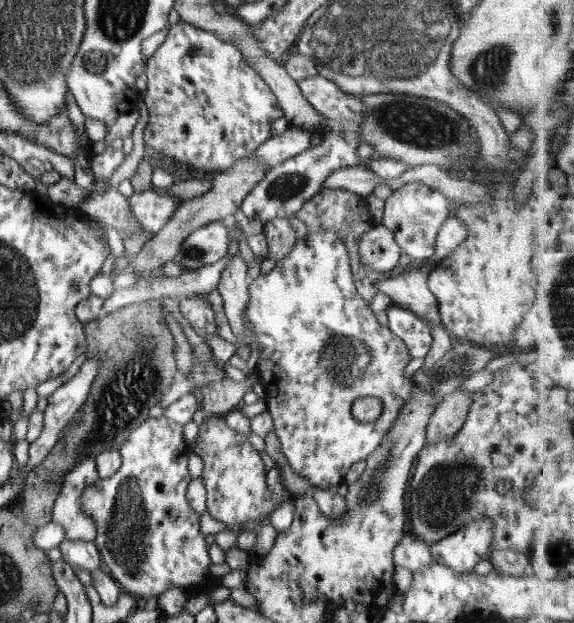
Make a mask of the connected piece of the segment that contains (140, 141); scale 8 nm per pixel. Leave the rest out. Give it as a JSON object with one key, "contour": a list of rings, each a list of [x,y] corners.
{"contour":[[[140,99],[137,104],[140,117],[131,133],[133,139],[133,150],[130,154],[123,157],[123,162],[117,169],[115,169],[111,178],[108,179],[111,187],[118,187],[119,183],[125,179],[130,180],[130,178],[134,176],[139,163],[143,160],[143,157],[146,154],[144,147],[144,129],[149,123],[149,110],[146,109],[147,106],[145,106]]]}

